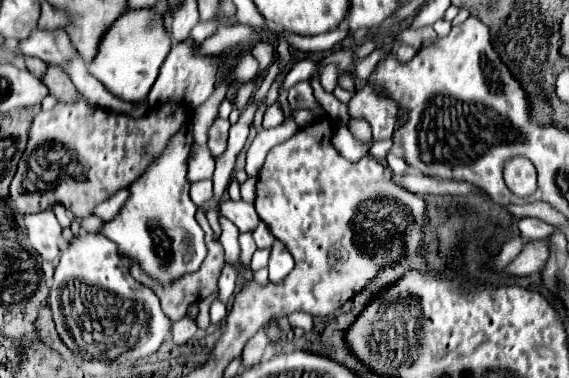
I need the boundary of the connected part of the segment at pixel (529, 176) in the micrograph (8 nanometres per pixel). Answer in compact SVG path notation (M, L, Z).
M516 156L504 164L504 182L519 197L532 195L537 189L537 173L528 158Z

